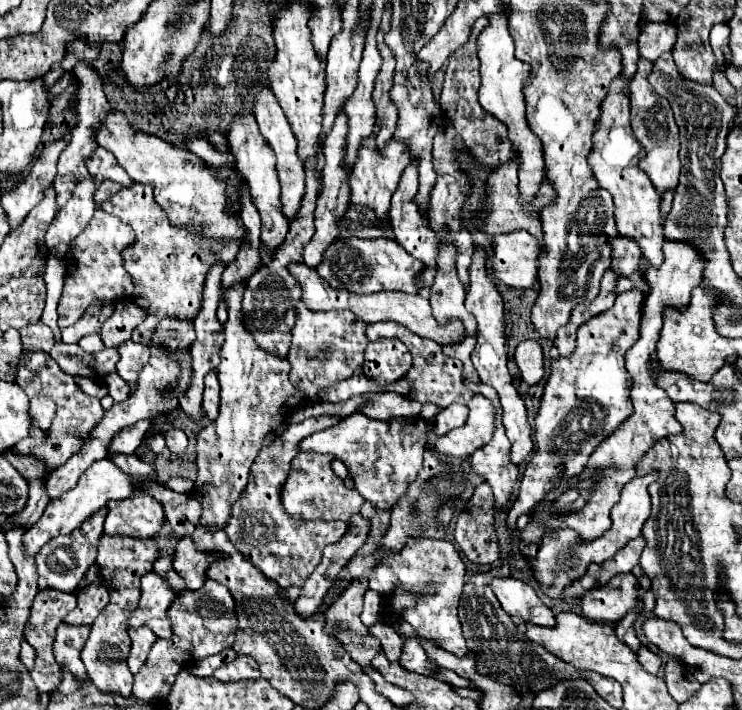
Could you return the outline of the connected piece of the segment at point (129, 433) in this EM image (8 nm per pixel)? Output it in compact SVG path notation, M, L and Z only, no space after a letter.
M144 419L140 423L134 423L132 427L126 427L124 431L120 431L118 435L114 435L112 443L109 445L109 454L117 453L134 453L136 447L140 447L144 435L148 433L148 427L152 425L150 419Z

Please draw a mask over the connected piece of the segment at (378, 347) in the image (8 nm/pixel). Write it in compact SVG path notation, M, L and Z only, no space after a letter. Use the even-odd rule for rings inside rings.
M378 339L368 343L364 375L378 385L390 385L402 379L412 367L412 355L400 339Z

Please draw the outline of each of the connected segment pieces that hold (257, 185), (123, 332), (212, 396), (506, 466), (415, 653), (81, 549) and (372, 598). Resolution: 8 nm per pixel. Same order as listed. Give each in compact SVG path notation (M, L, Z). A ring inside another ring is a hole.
M238 113L234 115L234 121L230 123L230 131L228 131L228 139L230 139L230 147L232 153L236 155L238 161L238 169L244 175L248 187L250 187L250 195L252 195L252 203L256 203L256 209L260 211L260 219L262 219L262 233L260 233L260 241L266 247L266 255L272 257L274 251L278 249L278 245L284 241L286 233L288 233L288 221L282 215L282 203L280 203L280 183L278 183L278 175L276 175L276 157L274 151L268 147L268 143L264 143L264 137L258 131L256 119L252 113Z
M122 299L114 305L114 313L106 319L104 327L100 329L100 337L104 347L120 347L124 341L130 339L132 331L146 319L146 311L138 307L132 299Z
M210 371L206 375L206 389L204 389L204 399L202 399L204 415L210 421L216 419L218 407L220 407L220 385L218 385L218 379L216 379L216 371Z
M498 401L498 425L492 441L472 453L472 469L478 475L486 477L486 481L492 485L496 509L504 509L508 505L518 483L518 467L510 463L510 443L504 433L504 425L500 423L500 417L502 407Z
M404 637L404 653L400 657L400 665L408 671L416 671L420 675L432 675L432 671L438 671L434 663L430 663L424 655L424 649L418 645L418 639Z
M104 507L104 511L96 511L96 515L86 519L76 531L72 531L68 535L60 535L60 537L52 539L50 543L46 543L40 549L40 553L36 555L40 589L56 589L56 591L64 591L64 593L74 593L76 591L76 585L80 583L84 573L90 569L90 565L96 557L98 539L104 533L102 525L104 525L104 515L106 513L108 513L106 507Z
M366 591L364 597L364 613L362 613L362 621L366 627L374 625L382 615L382 597L376 591Z

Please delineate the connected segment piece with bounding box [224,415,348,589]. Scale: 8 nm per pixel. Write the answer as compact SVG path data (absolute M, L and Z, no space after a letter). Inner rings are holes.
M322 415L306 419L302 423L292 423L282 433L282 437L276 437L269 446L263 447L254 459L248 483L240 499L232 505L232 515L224 525L224 531L234 547L256 567L260 567L266 577L274 579L282 589L300 587L320 563L322 549L328 543L336 543L348 529L344 521L304 523L302 519L296 519L296 515L288 515L280 503L280 485L284 485L284 479L288 477L290 461L294 459L294 455L298 455L300 439L306 439L316 431L328 429L340 419L342 417Z

